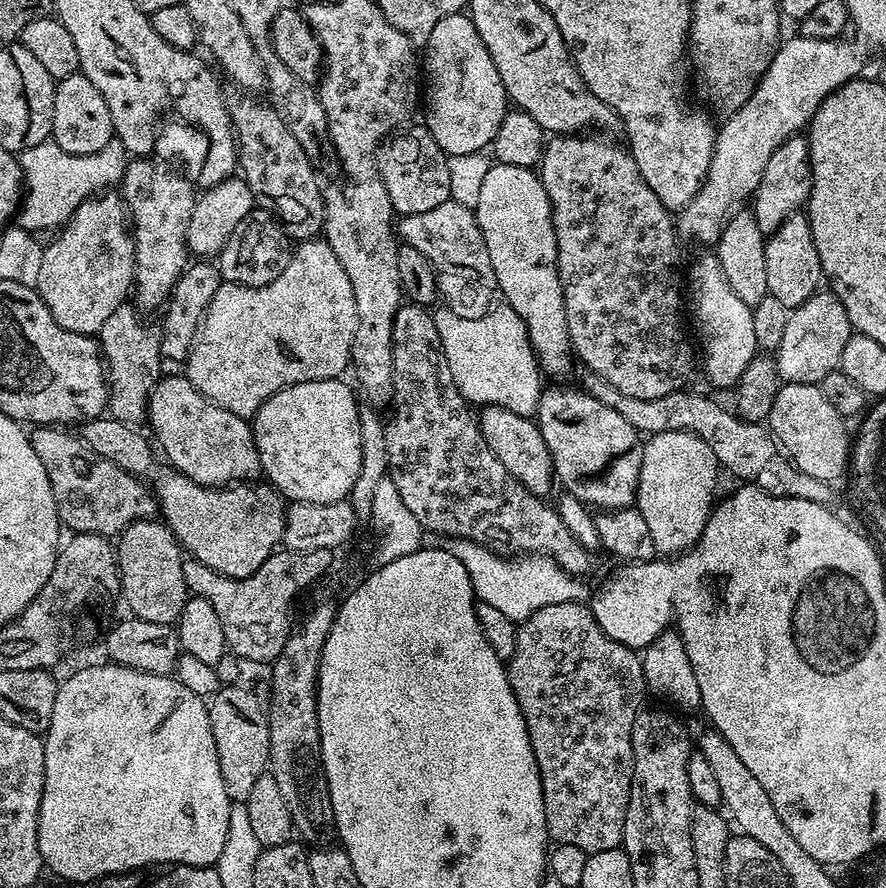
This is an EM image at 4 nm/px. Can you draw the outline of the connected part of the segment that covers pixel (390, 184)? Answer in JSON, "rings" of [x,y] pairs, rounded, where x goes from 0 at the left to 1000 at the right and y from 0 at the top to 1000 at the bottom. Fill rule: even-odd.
{"rings":[[[474,142],[457,153],[451,152],[444,152],[424,173],[427,196],[436,209],[436,218],[440,218],[444,240],[462,243],[499,232],[499,227],[508,223],[506,176],[497,168],[494,160],[490,160],[482,143]]]}

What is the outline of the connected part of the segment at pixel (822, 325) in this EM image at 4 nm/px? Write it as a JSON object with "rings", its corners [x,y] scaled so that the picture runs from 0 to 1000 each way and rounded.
{"rings":[[[937,327],[921,329],[905,345],[893,348],[889,354],[887,393],[889,405],[879,407],[880,422],[892,432],[924,432],[932,421],[945,418],[950,403],[950,393],[964,377],[955,345]]]}

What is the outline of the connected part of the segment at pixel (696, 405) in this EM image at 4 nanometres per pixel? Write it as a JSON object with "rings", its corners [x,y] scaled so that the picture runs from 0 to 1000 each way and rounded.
{"rings":[[[664,421],[660,425],[659,432],[657,431],[658,440],[675,448],[675,453],[698,462],[698,466],[702,466],[702,471],[707,471],[707,475],[711,475],[711,480],[716,480],[719,486],[781,486],[799,499],[801,507],[806,507],[821,530],[823,527],[833,539],[840,541],[835,543],[843,543],[869,559],[891,557],[891,519],[883,512],[881,506],[874,499],[868,483],[861,476],[848,477],[836,473],[830,463],[822,461],[821,464],[804,446],[784,446],[780,440],[769,439],[752,444],[747,448],[711,448],[675,422]]]}

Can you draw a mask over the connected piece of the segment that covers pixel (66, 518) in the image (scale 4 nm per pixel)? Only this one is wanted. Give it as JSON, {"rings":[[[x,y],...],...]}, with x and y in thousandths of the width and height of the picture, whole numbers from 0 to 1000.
{"rings":[[[41,480],[35,483],[34,494],[38,502],[38,511],[47,519],[52,528],[52,538],[56,538],[56,552],[61,552],[61,565],[68,580],[69,591],[82,600],[100,599],[123,606],[134,605],[142,592],[157,586],[170,586],[177,580],[178,569],[176,560],[168,546],[159,537],[149,536],[142,529],[129,525],[120,516],[106,511],[102,502],[91,498],[89,490],[81,491],[77,484],[69,484],[63,480]]]}

